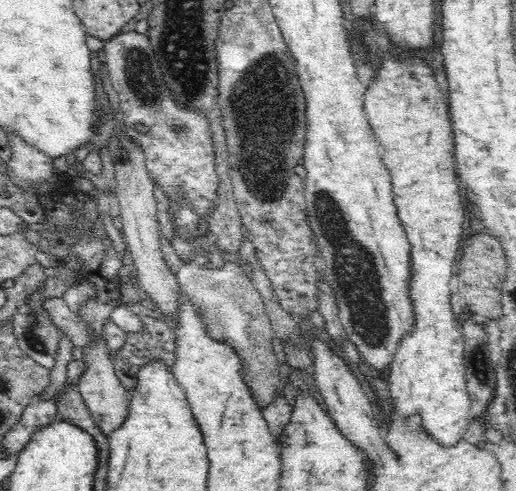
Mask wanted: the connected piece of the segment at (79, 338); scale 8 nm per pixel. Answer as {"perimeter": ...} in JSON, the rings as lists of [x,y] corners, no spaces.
{"perimeter":[[[55,297],[42,301],[42,308],[62,335],[77,347],[90,346],[90,335],[77,313],[71,310],[63,298]]]}

